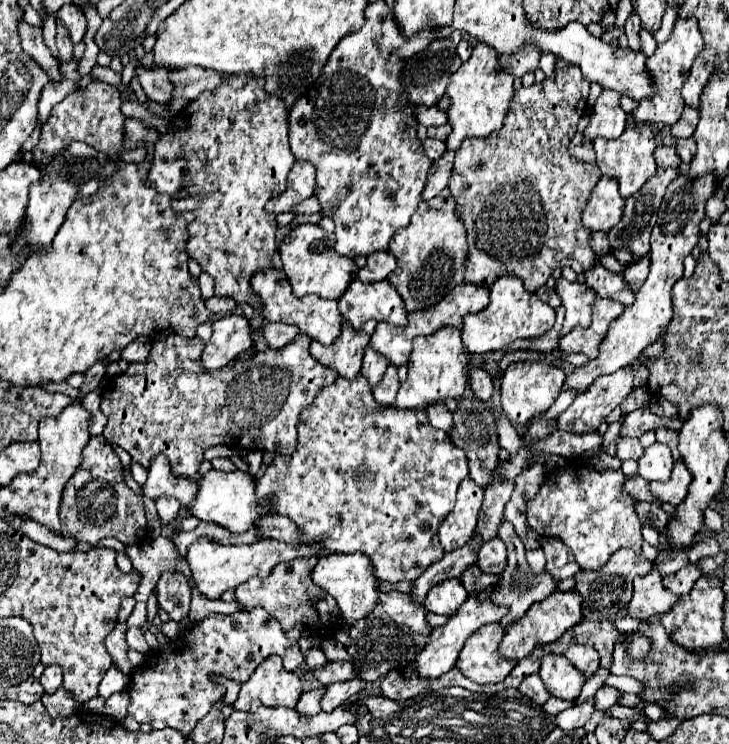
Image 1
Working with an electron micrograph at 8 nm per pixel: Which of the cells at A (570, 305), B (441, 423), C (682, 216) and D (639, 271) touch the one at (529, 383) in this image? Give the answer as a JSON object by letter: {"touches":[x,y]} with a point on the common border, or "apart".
{"A":"apart","B":"apart","C":{"touches":[564,381]},"D":"apart"}

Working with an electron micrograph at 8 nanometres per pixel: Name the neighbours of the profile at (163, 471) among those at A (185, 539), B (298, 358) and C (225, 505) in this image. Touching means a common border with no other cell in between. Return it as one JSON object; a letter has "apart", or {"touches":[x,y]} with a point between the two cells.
{"A":"apart","B":{"touches":[169,467]},"C":{"touches":[197,493]}}

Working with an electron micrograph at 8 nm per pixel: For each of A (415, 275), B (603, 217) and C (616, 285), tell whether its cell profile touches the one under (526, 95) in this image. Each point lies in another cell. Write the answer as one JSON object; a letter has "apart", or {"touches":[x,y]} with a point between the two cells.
{"A":{"touches":[464,230]},"B":{"touches":[584,207]},"C":{"touches":[590,267]}}

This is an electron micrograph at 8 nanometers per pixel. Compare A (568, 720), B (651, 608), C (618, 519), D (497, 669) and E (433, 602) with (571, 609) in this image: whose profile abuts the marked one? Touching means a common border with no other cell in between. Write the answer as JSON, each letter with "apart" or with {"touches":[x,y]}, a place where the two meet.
{"A":"apart","B":"apart","C":"apart","D":{"touches":[499,649]},"E":"apart"}

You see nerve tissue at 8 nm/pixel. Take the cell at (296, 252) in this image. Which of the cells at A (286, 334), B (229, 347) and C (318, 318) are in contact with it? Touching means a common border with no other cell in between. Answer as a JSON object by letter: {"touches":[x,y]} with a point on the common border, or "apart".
{"A":"apart","B":"apart","C":{"touches":[305,294]}}

